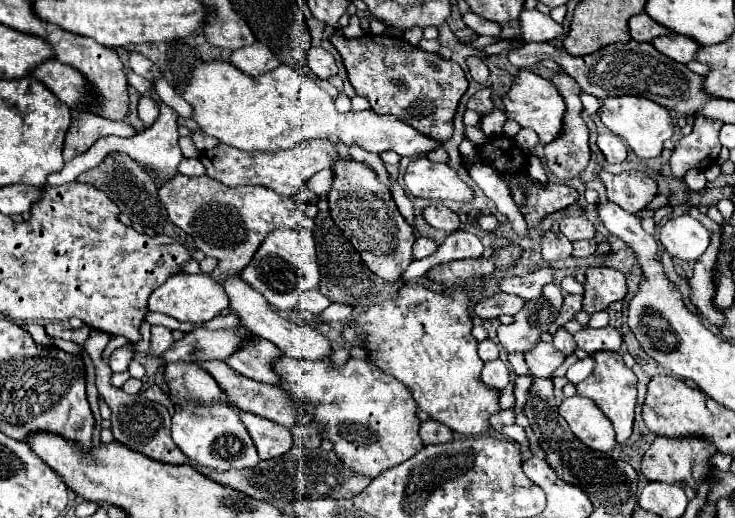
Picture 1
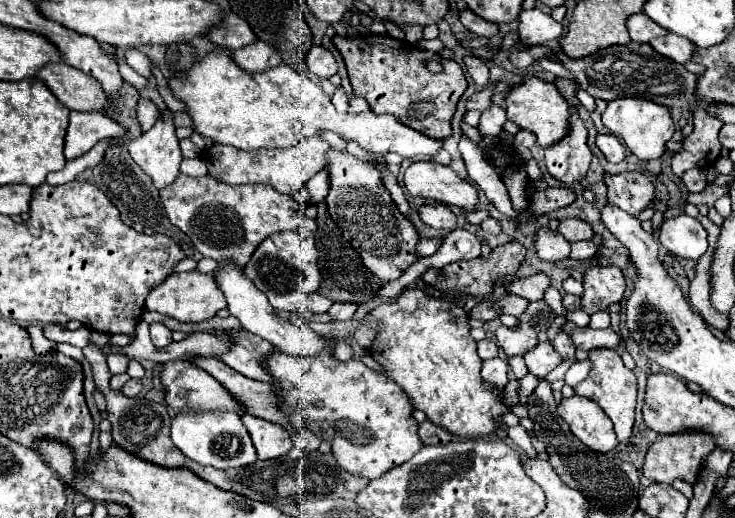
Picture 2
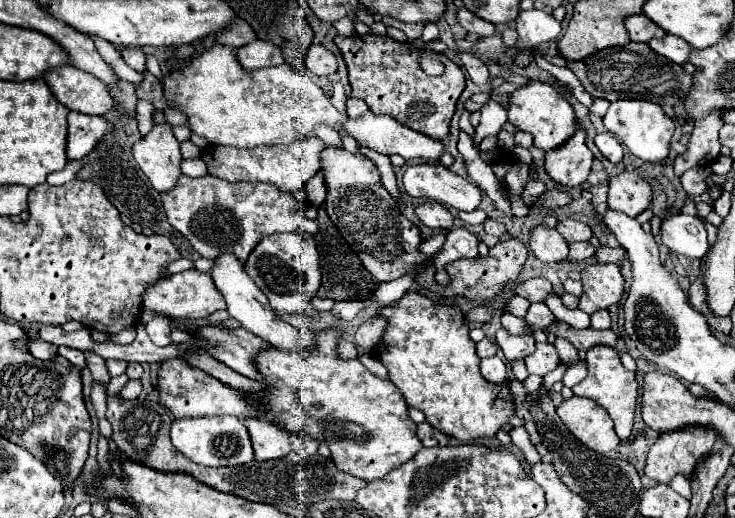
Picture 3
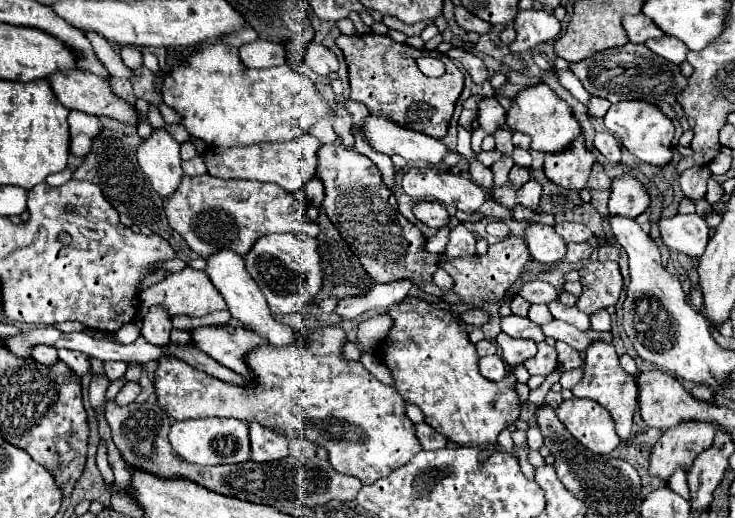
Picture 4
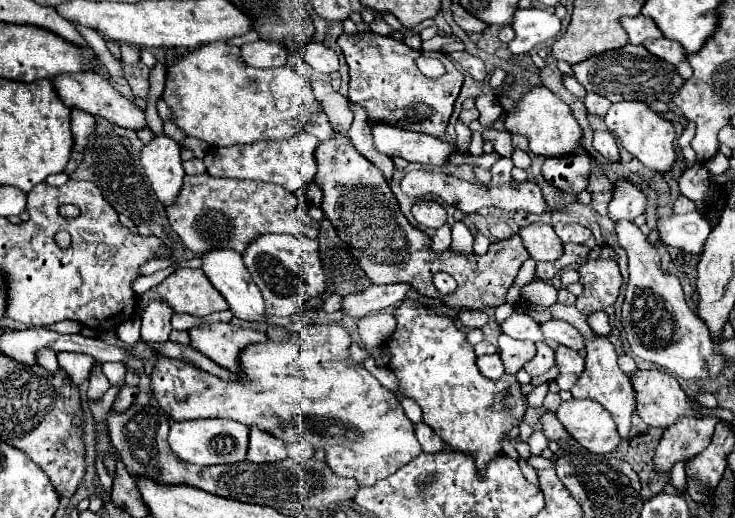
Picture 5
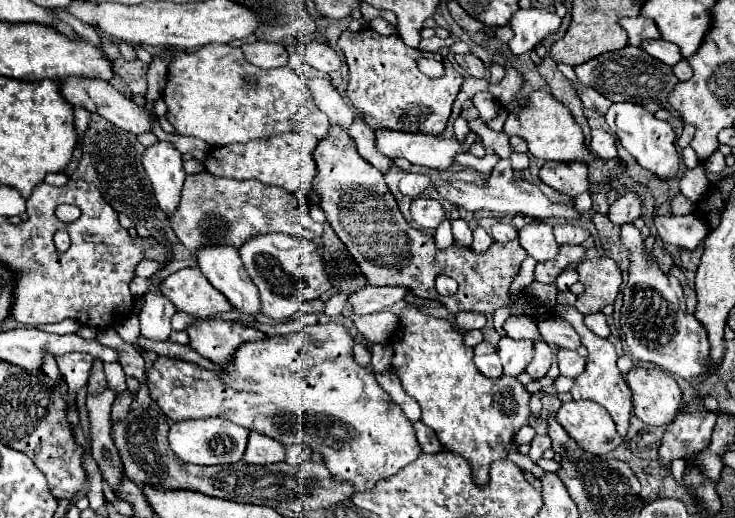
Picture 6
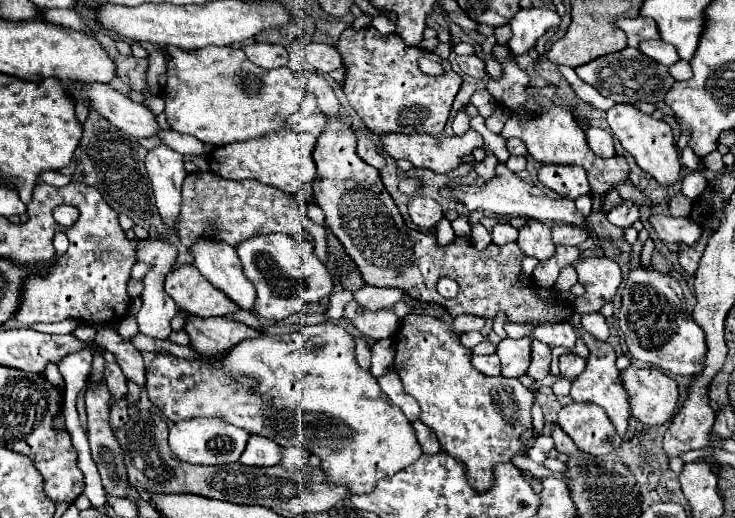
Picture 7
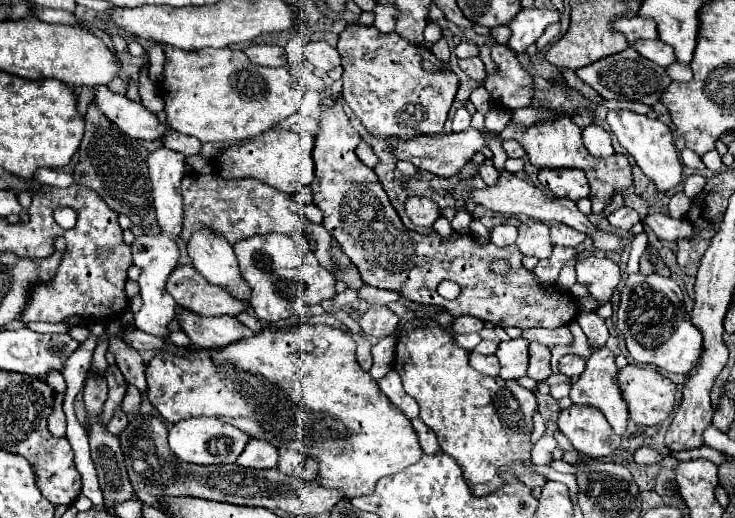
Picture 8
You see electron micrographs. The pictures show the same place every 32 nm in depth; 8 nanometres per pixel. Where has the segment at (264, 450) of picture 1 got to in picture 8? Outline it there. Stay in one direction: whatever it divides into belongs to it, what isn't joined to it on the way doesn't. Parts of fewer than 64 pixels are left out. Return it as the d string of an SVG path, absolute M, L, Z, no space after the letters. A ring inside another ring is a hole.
M254 438L248 442L244 452L236 460L236 464L244 468L258 468L258 470L276 468L276 462L278 462L278 450L272 444Z

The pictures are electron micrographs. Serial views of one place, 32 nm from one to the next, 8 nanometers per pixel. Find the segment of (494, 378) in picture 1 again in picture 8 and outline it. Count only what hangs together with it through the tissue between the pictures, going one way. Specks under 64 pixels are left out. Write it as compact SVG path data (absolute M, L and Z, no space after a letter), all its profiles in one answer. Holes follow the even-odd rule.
M470 352L470 366L482 374L488 374L488 376L498 376L498 358L496 356L484 356L484 354L476 354L476 352Z

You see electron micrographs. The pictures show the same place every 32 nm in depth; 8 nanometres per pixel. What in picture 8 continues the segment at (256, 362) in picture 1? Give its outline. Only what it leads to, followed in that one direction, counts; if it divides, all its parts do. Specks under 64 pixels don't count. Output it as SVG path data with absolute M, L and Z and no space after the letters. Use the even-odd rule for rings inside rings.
M176 308L174 320L180 324L180 328L188 334L194 346L198 348L214 348L214 346L226 346L230 342L236 342L240 338L248 338L254 332L240 324L234 316L216 316L216 318L202 318L194 312L188 312L186 308Z

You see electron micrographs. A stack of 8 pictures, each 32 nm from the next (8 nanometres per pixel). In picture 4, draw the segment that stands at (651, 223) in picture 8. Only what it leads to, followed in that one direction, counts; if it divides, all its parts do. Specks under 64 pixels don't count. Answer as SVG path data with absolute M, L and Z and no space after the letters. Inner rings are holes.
M674 214L658 222L662 242L686 256L700 258L708 242L708 224L700 214Z

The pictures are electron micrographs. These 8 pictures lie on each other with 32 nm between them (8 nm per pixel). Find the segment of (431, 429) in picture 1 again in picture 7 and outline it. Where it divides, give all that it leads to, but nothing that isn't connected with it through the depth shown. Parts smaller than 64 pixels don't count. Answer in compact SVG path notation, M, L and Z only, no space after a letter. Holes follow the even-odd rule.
M414 420L412 426L416 430L416 438L418 438L424 454L436 454L436 452L440 452L440 444L438 444L436 434L422 420Z

